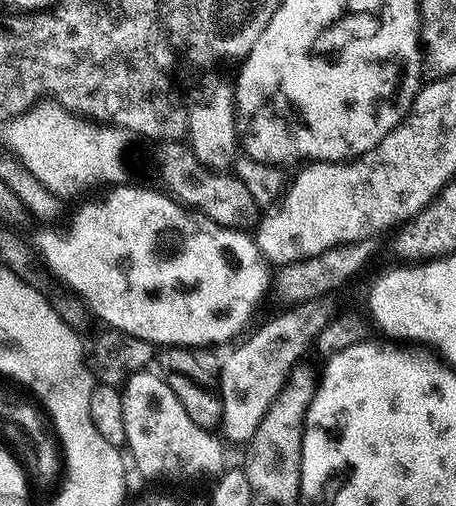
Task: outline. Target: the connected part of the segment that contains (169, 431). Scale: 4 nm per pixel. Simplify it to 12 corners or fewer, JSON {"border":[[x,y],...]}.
{"border":[[157,372],[126,381],[125,449],[146,478],[222,473]]}

